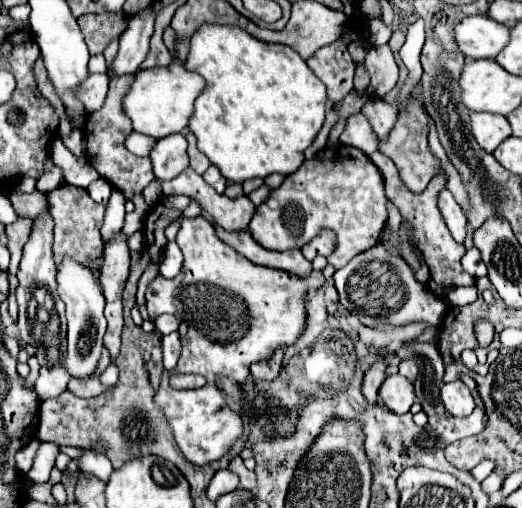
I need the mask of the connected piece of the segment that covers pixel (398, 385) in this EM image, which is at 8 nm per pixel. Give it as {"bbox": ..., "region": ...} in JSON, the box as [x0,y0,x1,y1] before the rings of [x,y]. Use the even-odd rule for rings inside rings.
{"bbox":[378,374,416,416],"region":[[[400,374],[388,376],[378,392],[378,400],[382,402],[382,406],[386,406],[390,412],[398,416],[410,410],[410,406],[414,404],[414,398],[416,398],[414,386]]]}

